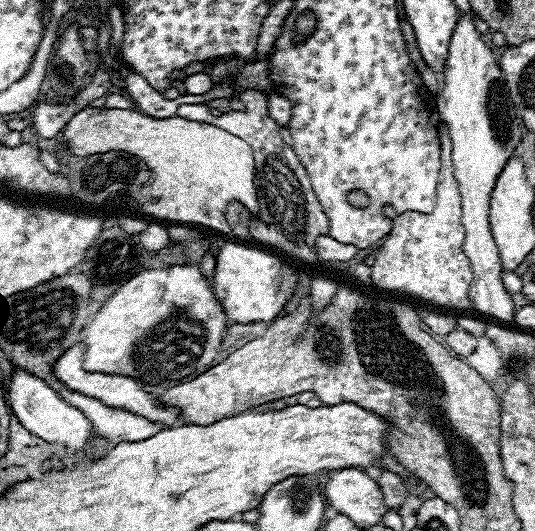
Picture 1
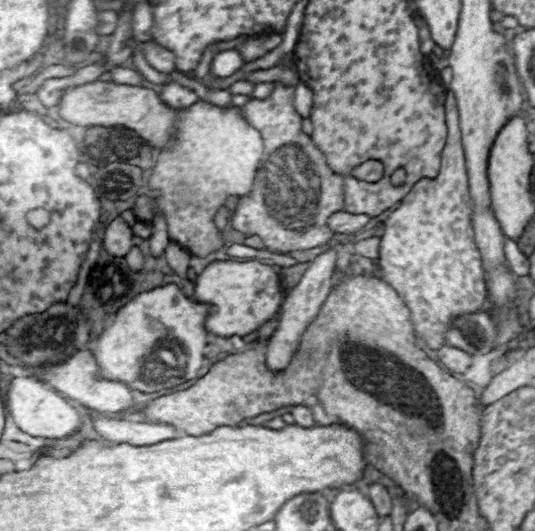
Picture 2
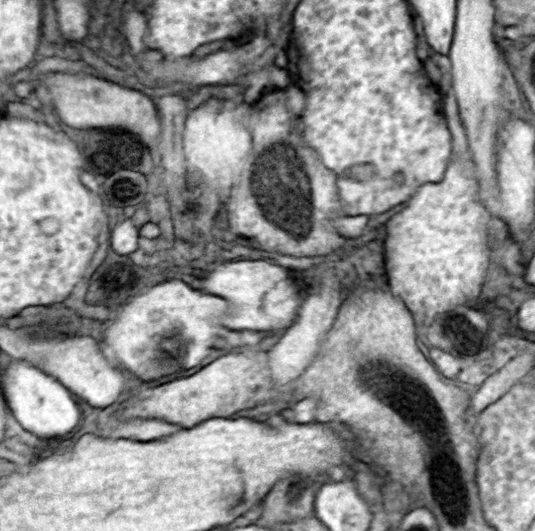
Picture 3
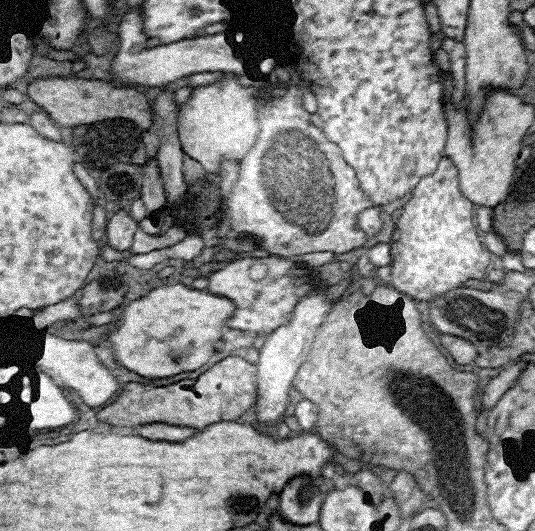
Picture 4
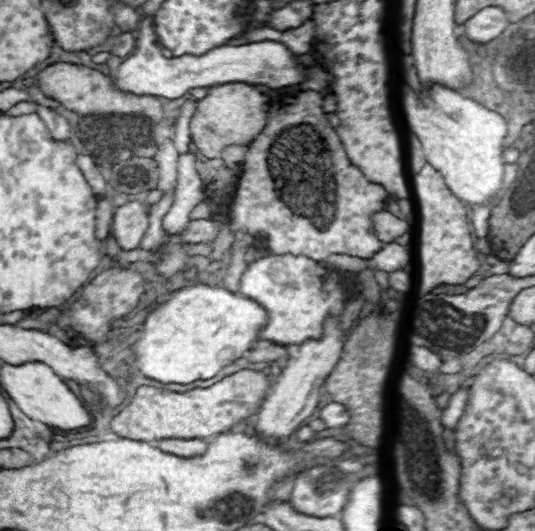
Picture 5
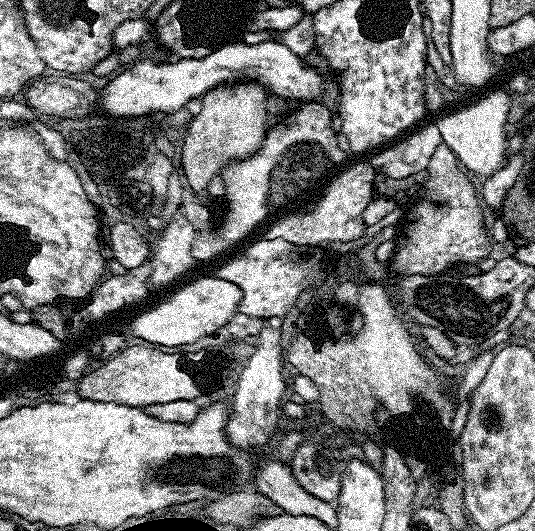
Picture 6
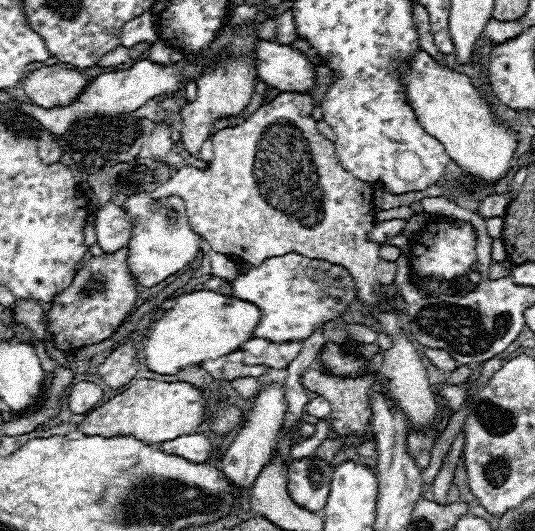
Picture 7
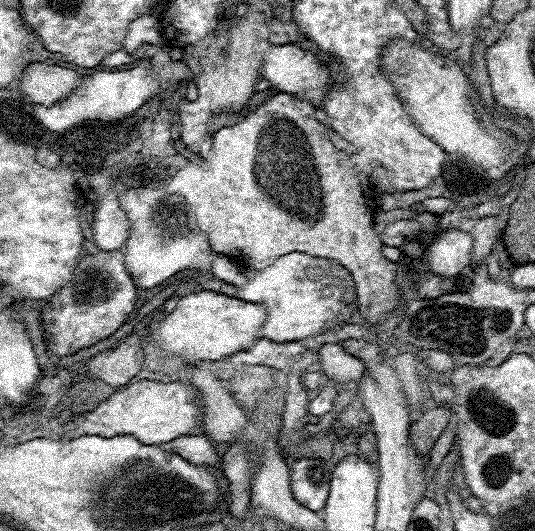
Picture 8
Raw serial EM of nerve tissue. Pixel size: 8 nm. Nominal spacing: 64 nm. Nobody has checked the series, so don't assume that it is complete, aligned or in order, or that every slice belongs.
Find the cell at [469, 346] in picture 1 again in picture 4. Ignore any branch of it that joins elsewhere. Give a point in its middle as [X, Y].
[465, 352]

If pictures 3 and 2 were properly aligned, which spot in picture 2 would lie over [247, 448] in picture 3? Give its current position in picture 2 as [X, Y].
[259, 455]

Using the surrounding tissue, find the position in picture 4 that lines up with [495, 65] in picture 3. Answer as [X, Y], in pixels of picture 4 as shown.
[510, 47]

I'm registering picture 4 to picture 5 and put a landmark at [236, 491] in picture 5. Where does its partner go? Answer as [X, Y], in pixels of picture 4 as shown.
[237, 484]

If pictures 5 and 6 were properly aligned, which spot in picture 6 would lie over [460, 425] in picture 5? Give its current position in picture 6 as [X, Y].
[471, 425]

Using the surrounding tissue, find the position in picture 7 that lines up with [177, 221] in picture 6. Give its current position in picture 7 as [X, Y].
[171, 192]

